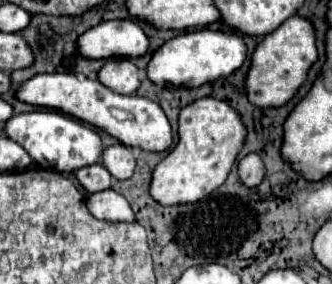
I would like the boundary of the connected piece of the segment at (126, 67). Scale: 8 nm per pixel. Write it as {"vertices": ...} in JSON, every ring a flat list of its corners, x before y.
{"vertices":[[110,59,98,71,98,81,110,91,120,95,132,95,140,87,138,69,128,59]]}

